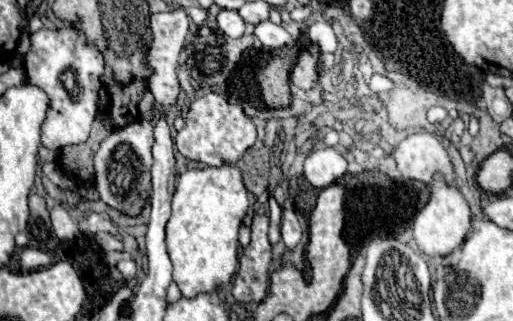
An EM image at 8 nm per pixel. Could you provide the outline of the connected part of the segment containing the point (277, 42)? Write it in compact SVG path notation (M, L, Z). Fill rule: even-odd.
M272 21L258 23L254 27L254 35L260 39L262 45L266 45L270 49L280 49L280 47L294 43L294 37L282 25L274 25Z

